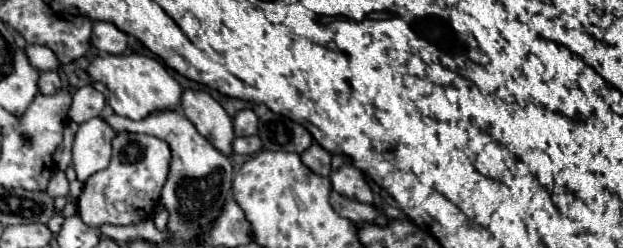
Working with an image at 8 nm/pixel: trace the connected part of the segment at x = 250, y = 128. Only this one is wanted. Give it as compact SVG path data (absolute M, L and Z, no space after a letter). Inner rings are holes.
M243 109L235 115L233 125L235 125L235 135L237 137L255 135L257 133L257 115L251 109Z

